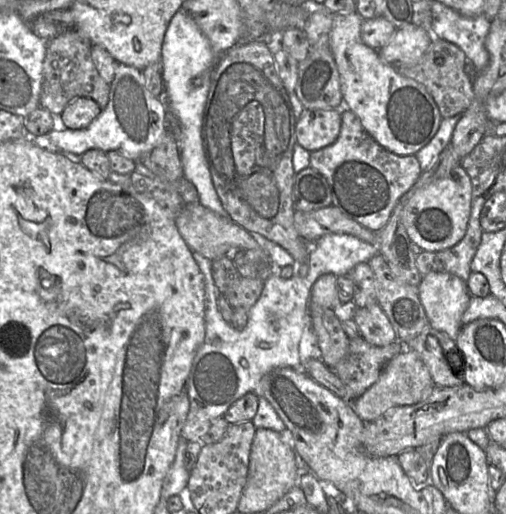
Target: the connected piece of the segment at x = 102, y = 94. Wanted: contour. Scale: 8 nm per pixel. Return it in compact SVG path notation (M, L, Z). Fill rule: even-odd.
M76 30L61 31L55 38L46 41L46 57L43 68L43 84L40 106L51 114L62 114L74 99L93 99L102 109L109 102L110 84L98 73L91 57L92 43Z

